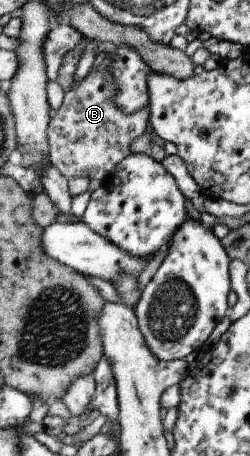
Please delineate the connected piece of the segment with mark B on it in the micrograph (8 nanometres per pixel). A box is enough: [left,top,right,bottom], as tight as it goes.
[49,63,152,182]

